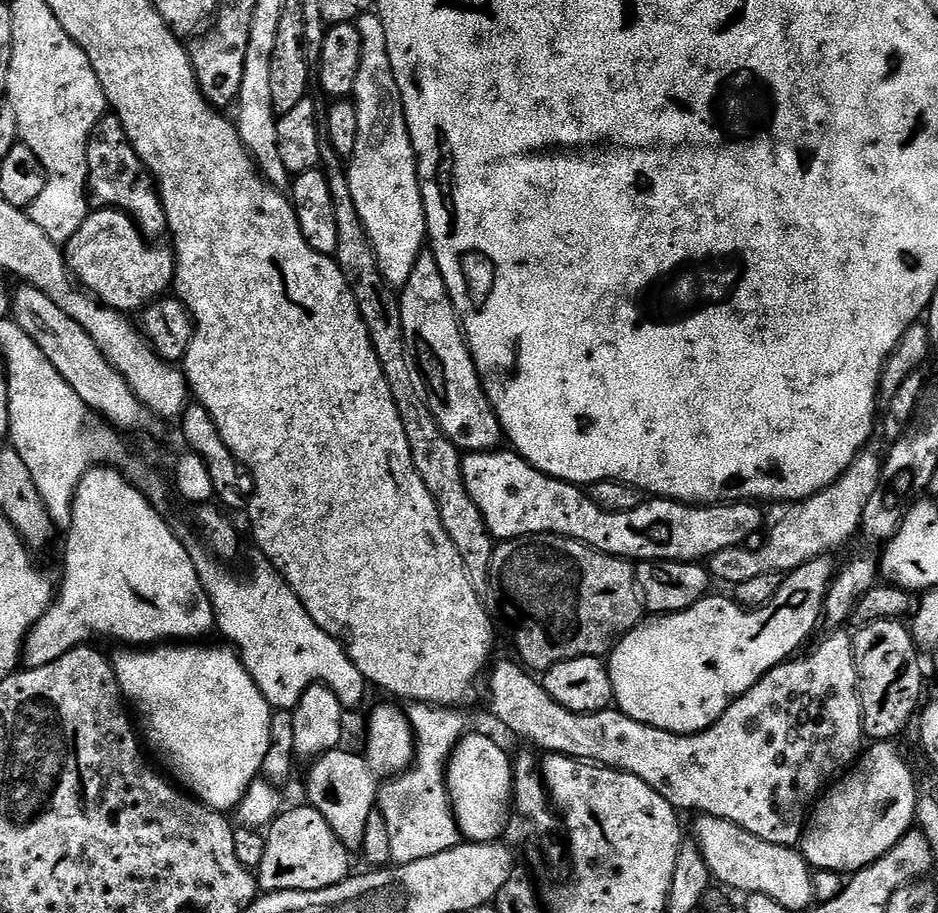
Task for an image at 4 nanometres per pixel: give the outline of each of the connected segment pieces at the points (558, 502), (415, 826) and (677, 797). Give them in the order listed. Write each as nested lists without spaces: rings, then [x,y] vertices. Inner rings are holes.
[[[515,450],[470,452],[461,459],[460,469],[466,490],[474,498],[474,506],[482,510],[482,518],[497,541],[517,540],[519,536],[566,536],[597,548],[608,556],[622,556],[626,560],[687,560],[704,562],[718,550],[744,545],[750,534],[765,527],[764,516],[752,502],[725,502],[715,506],[693,506],[679,500],[648,498],[634,510],[604,512],[589,498],[583,487],[569,484],[538,471]]]
[[[412,704],[407,709],[408,720],[415,736],[415,759],[407,771],[385,781],[381,786],[378,801],[378,810],[382,818],[386,818],[386,830],[390,833],[393,865],[418,862],[418,858],[434,858],[434,854],[442,854],[455,844],[461,843],[462,837],[449,803],[448,784],[445,780],[452,752],[466,733],[464,716],[460,712],[463,711],[455,707],[442,708],[435,704]]]
[[[844,630],[829,631],[827,633],[828,637],[809,656],[800,654],[795,658],[785,660],[783,664],[779,664],[776,668],[772,668],[753,688],[746,690],[746,694],[742,694],[738,699],[733,700],[732,705],[722,714],[722,718],[718,718],[718,722],[714,722],[706,730],[695,732],[689,736],[679,736],[676,732],[667,732],[666,730],[658,730],[654,726],[646,726],[612,706],[604,708],[600,712],[571,712],[566,710],[566,706],[558,706],[558,702],[554,702],[554,698],[550,698],[550,694],[545,690],[543,683],[531,671],[521,667],[515,659],[512,659],[513,661],[498,661],[499,659],[497,659],[491,665],[490,673],[492,672],[492,677],[488,680],[488,704],[492,707],[492,712],[496,715],[496,720],[502,727],[509,728],[514,735],[521,736],[524,740],[529,740],[533,744],[529,745],[541,753],[572,756],[575,760],[599,764],[606,768],[614,768],[617,772],[625,772],[634,778],[642,778],[642,782],[646,782],[646,786],[650,786],[650,790],[662,794],[662,798],[666,798],[666,802],[670,802],[672,807],[677,810],[685,808],[686,811],[692,812],[691,814],[717,816],[723,820],[729,820],[746,830],[750,830],[750,834],[762,838],[762,842],[770,842],[771,844],[790,848],[799,845],[800,838],[804,835],[806,817],[809,815],[814,801],[825,791],[829,781],[839,777],[861,755],[862,745],[866,740],[864,727],[862,726],[862,714],[860,713],[860,693],[856,679],[854,646],[852,645],[852,636],[846,633],[847,631]]]

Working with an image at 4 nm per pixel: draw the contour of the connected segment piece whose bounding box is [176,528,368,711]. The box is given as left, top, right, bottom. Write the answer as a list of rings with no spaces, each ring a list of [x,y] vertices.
[[[178,528],[176,533],[210,598],[217,631],[230,640],[228,642],[237,650],[272,709],[293,711],[312,684],[334,690],[335,697],[346,710],[352,710],[363,700],[368,691],[364,675],[349,658],[343,644],[314,622],[305,604],[272,563],[265,561],[262,564],[258,587],[238,580],[194,532]]]

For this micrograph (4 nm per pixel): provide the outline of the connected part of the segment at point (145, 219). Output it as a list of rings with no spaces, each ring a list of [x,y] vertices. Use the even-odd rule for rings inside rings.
[[[105,114],[98,126],[94,126],[88,143],[86,166],[88,198],[97,209],[115,208],[117,212],[124,212],[149,242],[159,241],[156,239],[167,233],[166,210],[160,201],[154,177],[132,149],[132,143],[126,138],[122,122],[115,114]]]

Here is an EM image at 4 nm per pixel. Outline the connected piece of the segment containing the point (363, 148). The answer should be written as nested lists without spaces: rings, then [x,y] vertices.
[[[376,14],[361,16],[355,25],[362,38],[362,58],[354,93],[358,110],[358,146],[354,146],[346,171],[358,218],[362,218],[362,226],[372,243],[382,278],[399,290],[406,278],[410,278],[418,254],[425,251],[428,219],[420,193],[416,151],[386,50],[386,30]]]

